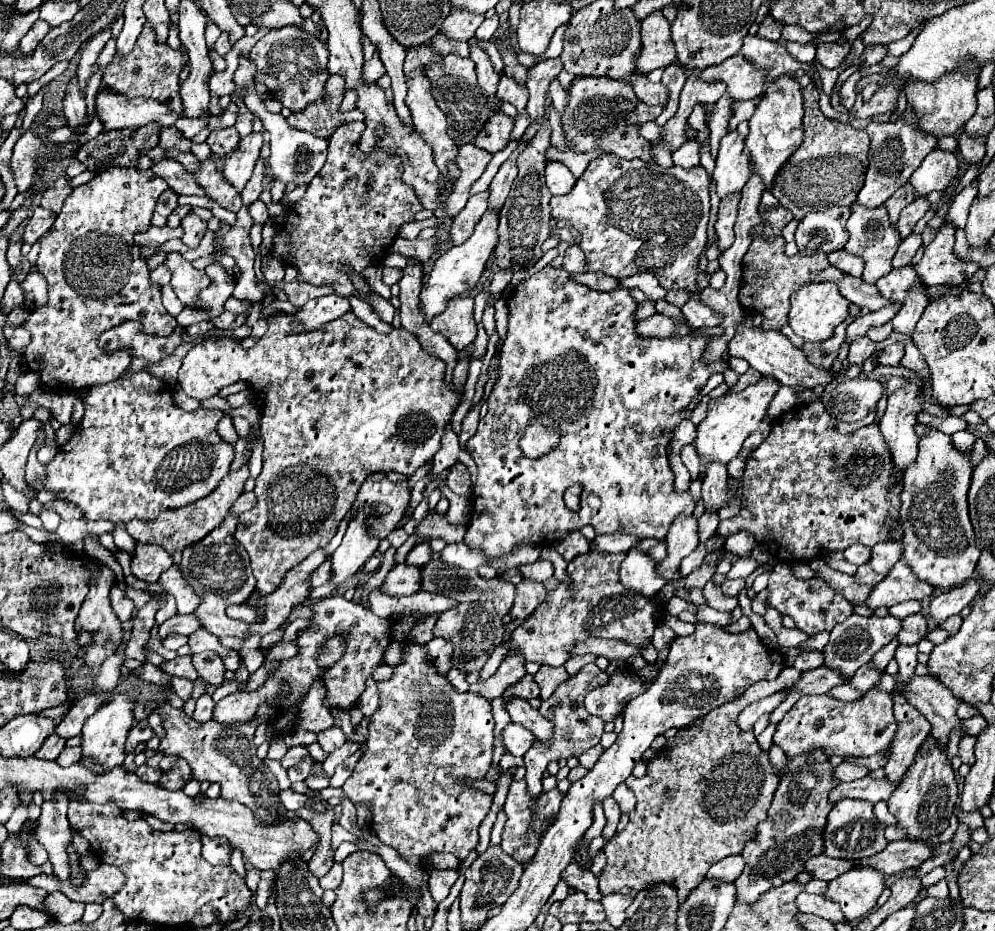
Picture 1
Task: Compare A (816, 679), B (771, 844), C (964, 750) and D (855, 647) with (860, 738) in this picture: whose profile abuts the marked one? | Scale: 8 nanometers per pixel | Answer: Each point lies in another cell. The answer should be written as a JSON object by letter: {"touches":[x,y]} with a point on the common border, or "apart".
{"A":{"touches":[814,694]},"B":{"touches":[809,751]},"C":"apart","D":"apart"}

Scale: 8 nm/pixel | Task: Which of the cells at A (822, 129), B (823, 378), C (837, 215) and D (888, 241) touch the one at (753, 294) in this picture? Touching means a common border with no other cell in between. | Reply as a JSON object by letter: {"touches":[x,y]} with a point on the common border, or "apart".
{"A":{"touches":[788,209]},"B":{"touches":[769,329]},"C":{"touches":[811,254]},"D":{"touches":[867,282]}}

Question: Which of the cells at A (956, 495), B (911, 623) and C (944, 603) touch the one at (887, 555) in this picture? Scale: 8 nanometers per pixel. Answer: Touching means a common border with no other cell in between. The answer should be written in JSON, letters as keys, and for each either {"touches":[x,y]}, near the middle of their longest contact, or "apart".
{"A":{"touches":[902,549]},"B":"apart","C":"apart"}

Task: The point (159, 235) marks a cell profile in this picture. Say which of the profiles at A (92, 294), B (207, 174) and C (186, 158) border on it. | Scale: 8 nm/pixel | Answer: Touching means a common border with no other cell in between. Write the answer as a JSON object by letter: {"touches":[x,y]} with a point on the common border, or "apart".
{"A":{"touches":[136,234]},"B":"apart","C":"apart"}

